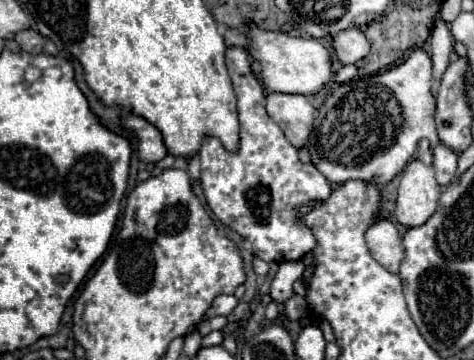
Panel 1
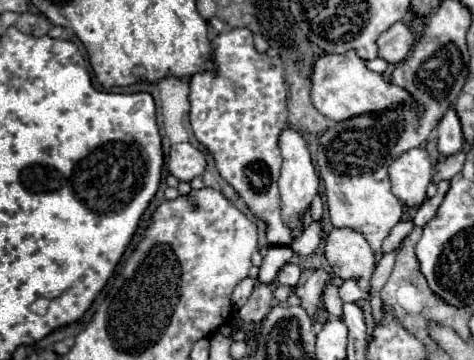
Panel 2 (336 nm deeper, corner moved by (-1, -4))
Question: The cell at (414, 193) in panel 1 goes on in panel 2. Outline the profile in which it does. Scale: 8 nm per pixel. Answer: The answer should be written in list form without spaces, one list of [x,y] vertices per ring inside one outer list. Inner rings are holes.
[[[424,148],[404,152],[390,166],[392,192],[408,208],[418,208],[426,200],[426,188],[432,180],[432,162]]]

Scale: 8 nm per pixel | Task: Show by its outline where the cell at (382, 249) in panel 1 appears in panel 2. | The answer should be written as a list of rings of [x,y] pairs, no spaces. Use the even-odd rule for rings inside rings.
[[[334,228],[326,240],[326,260],[342,280],[356,280],[360,290],[370,292],[376,256],[366,238],[350,228]]]

